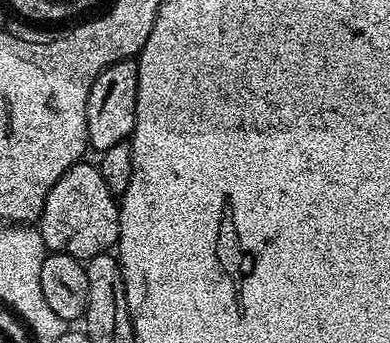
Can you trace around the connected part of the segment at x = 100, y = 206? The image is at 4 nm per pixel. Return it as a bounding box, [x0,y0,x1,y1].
[37,161,119,262]

